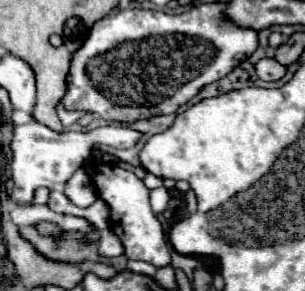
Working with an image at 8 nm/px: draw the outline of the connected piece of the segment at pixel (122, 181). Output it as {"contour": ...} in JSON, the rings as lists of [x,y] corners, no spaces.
{"contour":[[[100,161],[92,169],[92,185],[98,191],[98,197],[102,197],[110,207],[110,229],[122,241],[126,257],[152,263],[154,267],[170,265],[170,251],[164,239],[164,231],[150,207],[148,187],[144,185],[144,181],[112,161]]]}

